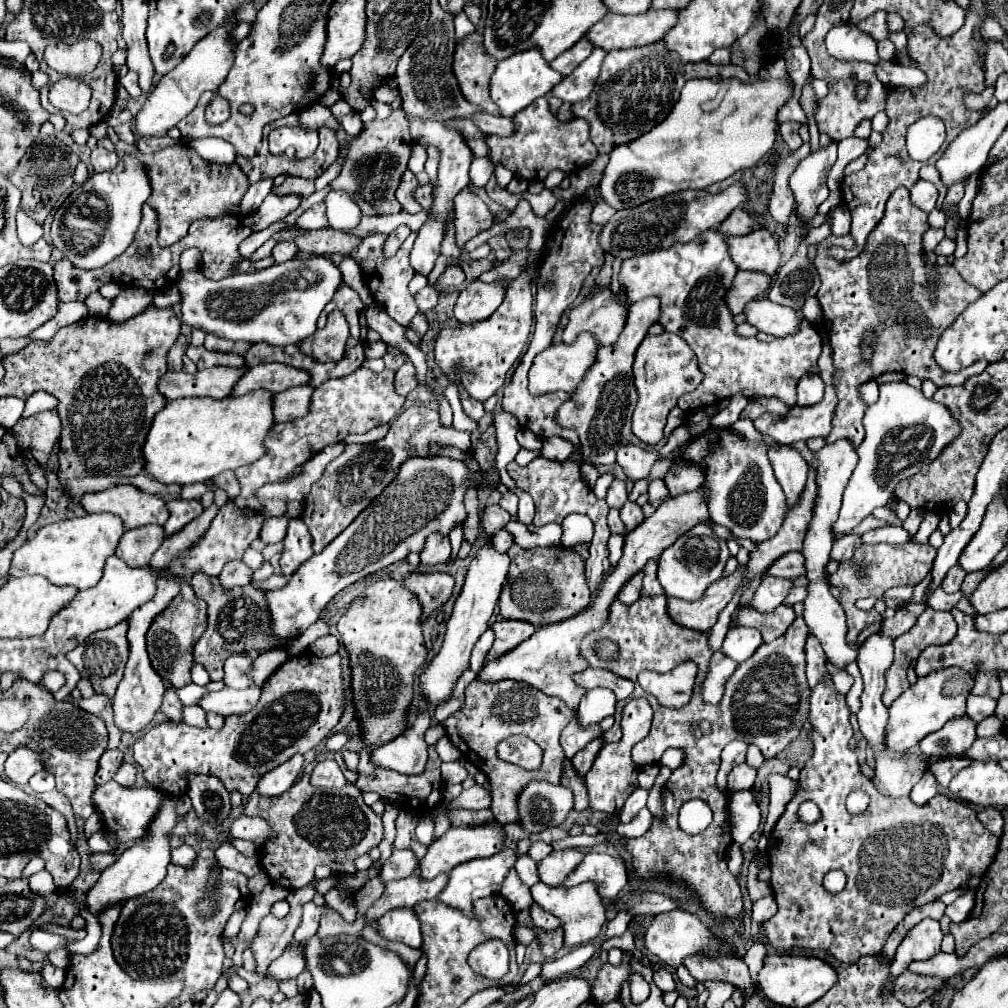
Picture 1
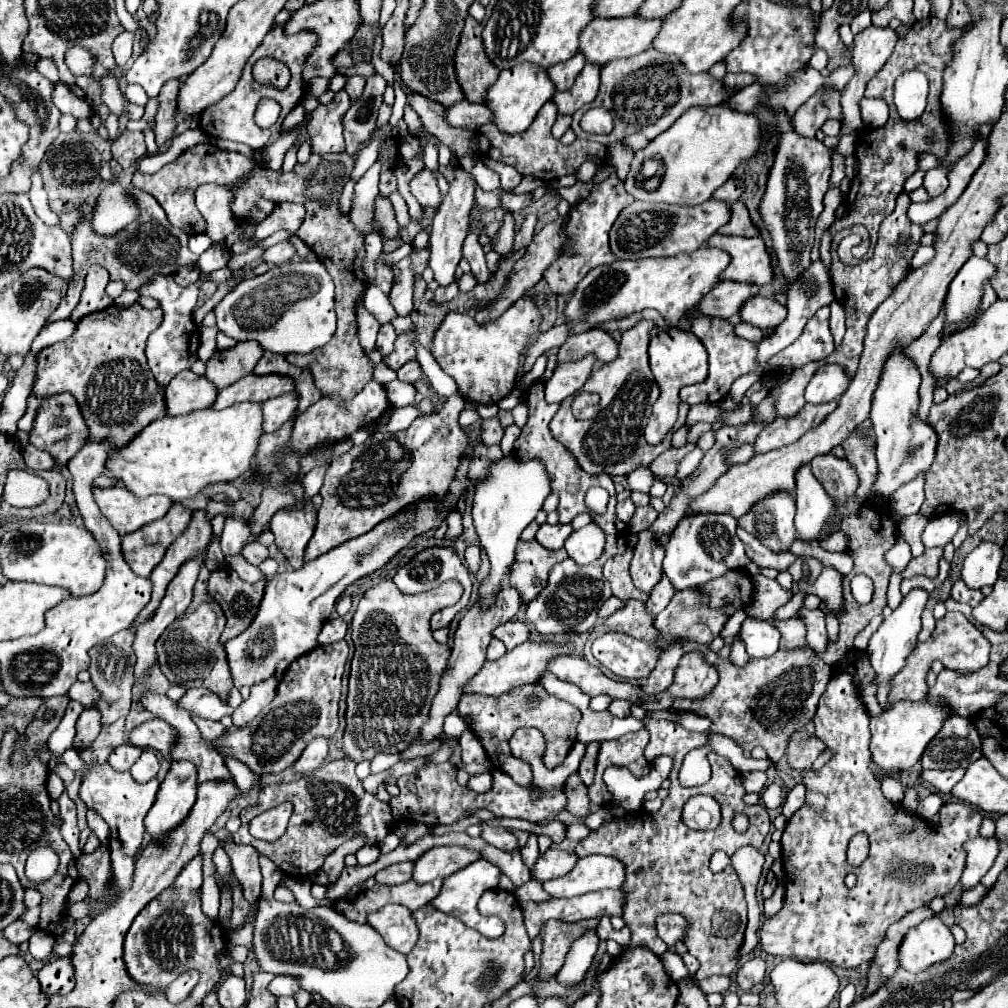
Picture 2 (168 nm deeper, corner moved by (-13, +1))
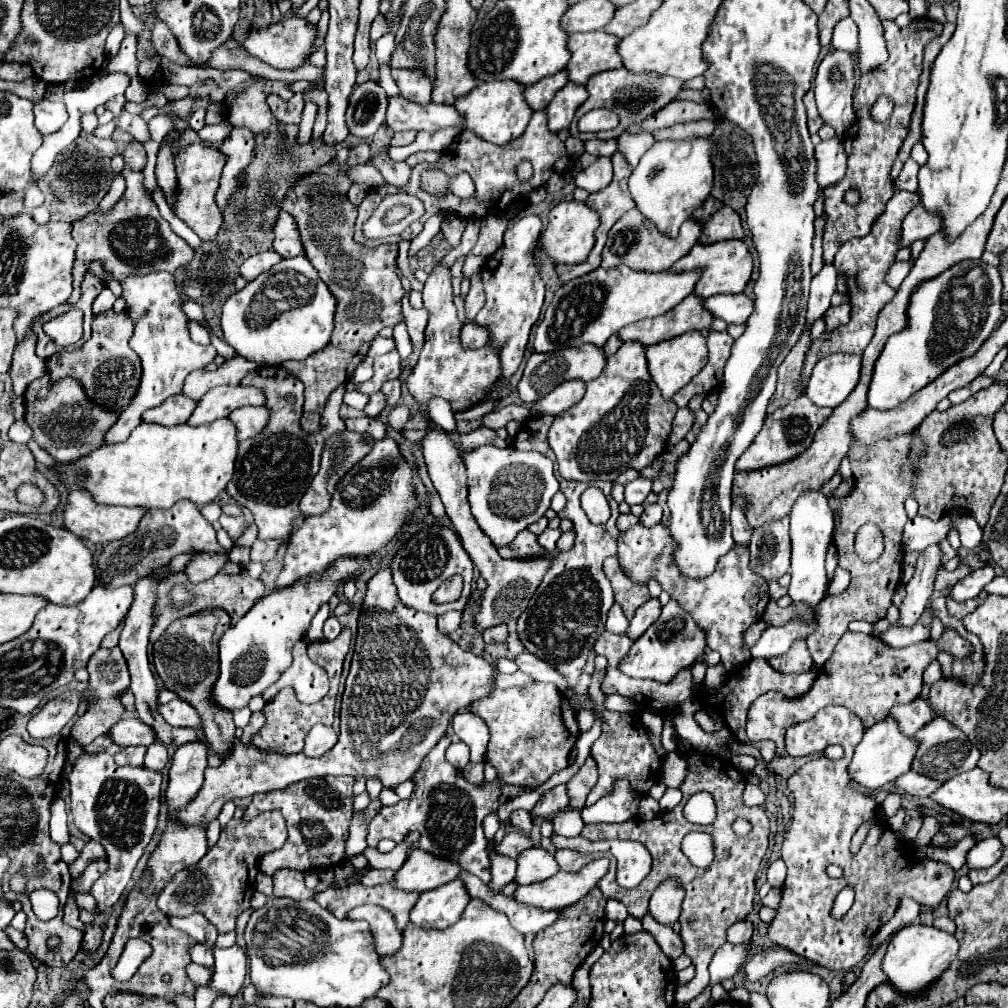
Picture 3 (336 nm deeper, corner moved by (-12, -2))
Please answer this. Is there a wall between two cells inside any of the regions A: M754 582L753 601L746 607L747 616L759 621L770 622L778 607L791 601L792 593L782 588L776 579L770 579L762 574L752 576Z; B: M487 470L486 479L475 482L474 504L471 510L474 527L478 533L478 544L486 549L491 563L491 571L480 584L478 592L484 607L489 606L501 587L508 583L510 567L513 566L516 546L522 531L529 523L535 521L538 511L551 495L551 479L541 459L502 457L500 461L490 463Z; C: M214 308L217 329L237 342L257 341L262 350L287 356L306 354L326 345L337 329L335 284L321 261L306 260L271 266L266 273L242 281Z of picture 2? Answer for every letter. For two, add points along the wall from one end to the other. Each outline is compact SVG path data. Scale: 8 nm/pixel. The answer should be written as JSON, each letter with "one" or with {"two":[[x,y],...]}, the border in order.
{"A":"one","B":"one","C":"one"}

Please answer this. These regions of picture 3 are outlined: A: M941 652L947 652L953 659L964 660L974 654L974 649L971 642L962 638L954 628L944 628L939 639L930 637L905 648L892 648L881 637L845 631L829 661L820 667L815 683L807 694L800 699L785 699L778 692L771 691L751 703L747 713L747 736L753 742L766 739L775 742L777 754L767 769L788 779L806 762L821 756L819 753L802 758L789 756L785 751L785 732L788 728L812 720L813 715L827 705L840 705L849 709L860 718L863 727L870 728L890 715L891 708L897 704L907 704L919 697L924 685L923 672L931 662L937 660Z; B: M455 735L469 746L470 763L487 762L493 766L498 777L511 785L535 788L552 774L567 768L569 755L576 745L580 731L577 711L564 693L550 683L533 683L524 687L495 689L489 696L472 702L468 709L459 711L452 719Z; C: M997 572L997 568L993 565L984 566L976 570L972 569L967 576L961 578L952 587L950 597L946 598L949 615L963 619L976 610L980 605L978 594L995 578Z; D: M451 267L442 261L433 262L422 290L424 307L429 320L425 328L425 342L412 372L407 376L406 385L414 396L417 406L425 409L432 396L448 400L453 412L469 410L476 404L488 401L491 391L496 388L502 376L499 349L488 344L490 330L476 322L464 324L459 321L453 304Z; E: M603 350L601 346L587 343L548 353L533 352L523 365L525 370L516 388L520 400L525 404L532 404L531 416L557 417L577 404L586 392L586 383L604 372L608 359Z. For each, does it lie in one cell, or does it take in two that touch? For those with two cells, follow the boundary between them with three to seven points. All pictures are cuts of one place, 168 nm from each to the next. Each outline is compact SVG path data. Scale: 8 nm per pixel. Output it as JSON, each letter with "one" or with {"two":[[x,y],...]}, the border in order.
{"A":"one","B":{"two":[[467,709],[478,715],[488,729],[489,739],[483,758],[484,761]]},"C":{"two":[[950,597],[959,601],[972,597],[977,598]]},"D":{"two":[[464,324],[460,329],[460,342],[465,347],[476,348],[487,344]]},"E":{"two":[[586,382],[578,378],[566,379],[558,383],[532,404]]}}

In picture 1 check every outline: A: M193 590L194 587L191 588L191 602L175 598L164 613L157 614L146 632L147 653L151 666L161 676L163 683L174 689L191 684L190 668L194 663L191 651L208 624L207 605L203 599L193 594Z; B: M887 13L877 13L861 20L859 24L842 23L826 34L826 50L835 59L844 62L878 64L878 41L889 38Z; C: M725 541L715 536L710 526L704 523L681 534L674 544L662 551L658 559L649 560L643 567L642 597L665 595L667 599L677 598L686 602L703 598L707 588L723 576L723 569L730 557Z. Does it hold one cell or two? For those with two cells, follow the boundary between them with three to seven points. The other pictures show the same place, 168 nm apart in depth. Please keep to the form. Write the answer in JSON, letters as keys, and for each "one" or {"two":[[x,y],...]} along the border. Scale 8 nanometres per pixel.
{"A":"one","B":{"two":[[855,25],[866,32],[877,41]]},"C":{"two":[[658,559],[656,575],[664,594]]}}

